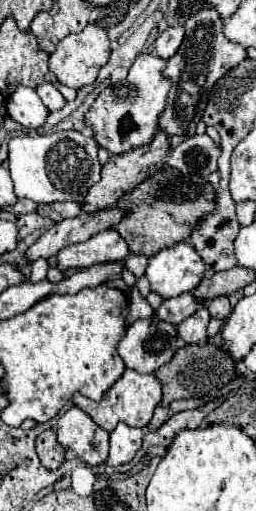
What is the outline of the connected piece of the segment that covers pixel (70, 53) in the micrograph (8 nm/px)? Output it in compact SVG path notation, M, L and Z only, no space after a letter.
M88 23L80 33L70 33L66 35L58 45L56 51L50 55L50 71L58 77L60 83L80 89L84 85L92 85L96 81L96 75L102 65L106 65L110 57L110 41L108 35L102 27L96 23Z

